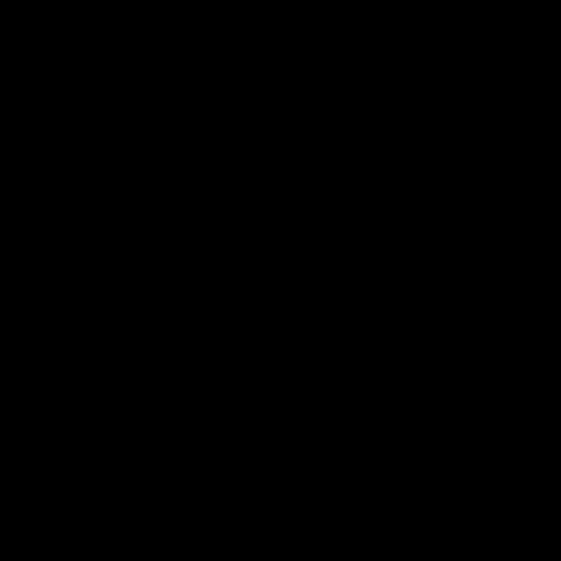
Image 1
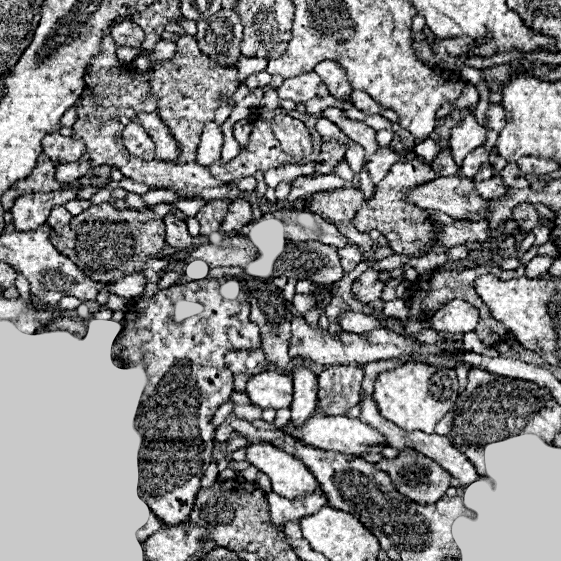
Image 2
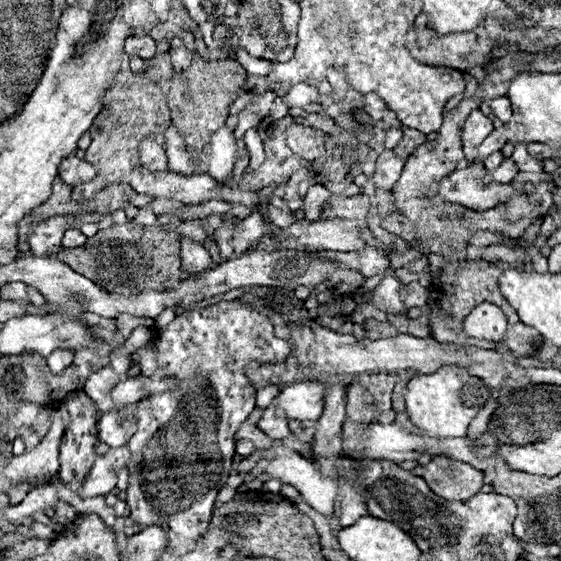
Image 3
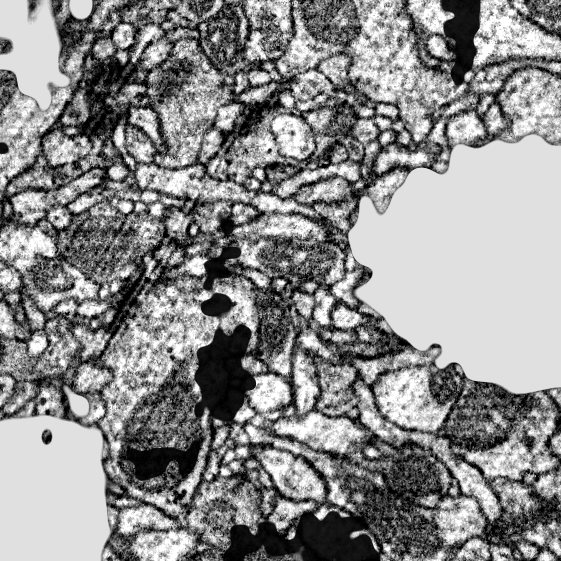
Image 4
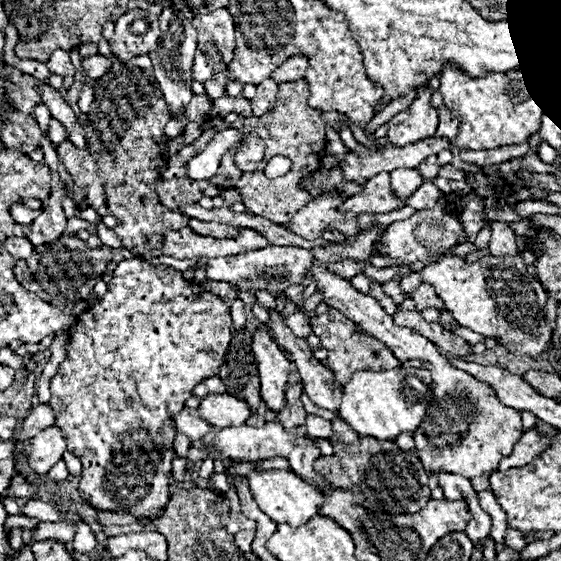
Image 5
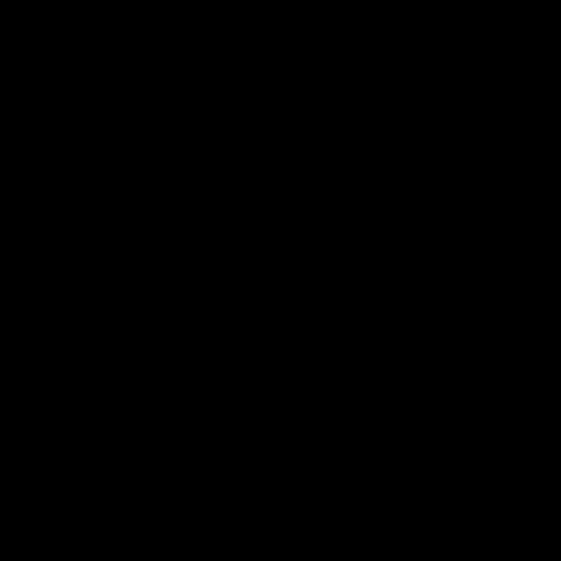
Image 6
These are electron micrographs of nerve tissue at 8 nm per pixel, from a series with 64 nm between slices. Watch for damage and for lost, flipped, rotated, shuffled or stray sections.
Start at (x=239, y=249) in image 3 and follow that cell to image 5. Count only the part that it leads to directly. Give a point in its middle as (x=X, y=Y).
(x=206, y=229)

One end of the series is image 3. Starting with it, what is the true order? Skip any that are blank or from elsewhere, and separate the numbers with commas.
3, 2, 4, 5

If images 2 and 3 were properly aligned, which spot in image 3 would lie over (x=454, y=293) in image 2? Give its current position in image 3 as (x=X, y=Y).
(x=480, y=295)

